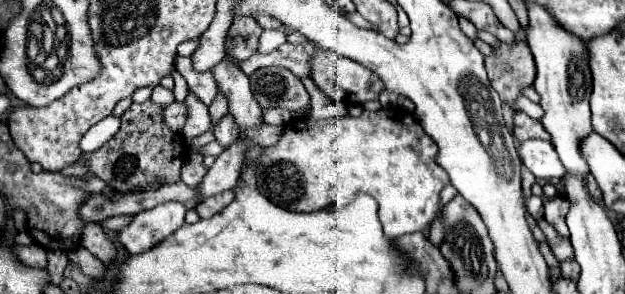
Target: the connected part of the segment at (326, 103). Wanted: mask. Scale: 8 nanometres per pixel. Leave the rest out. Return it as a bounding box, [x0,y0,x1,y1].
[303,79,347,119]

